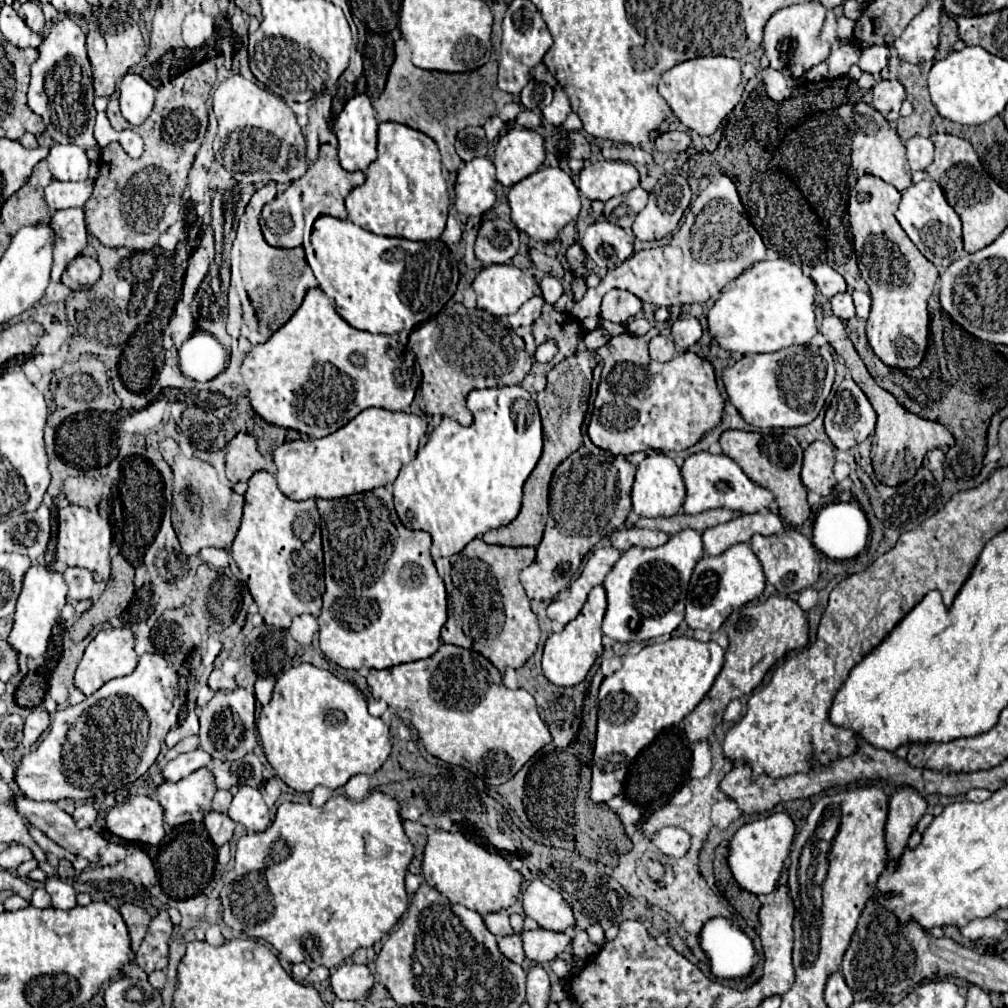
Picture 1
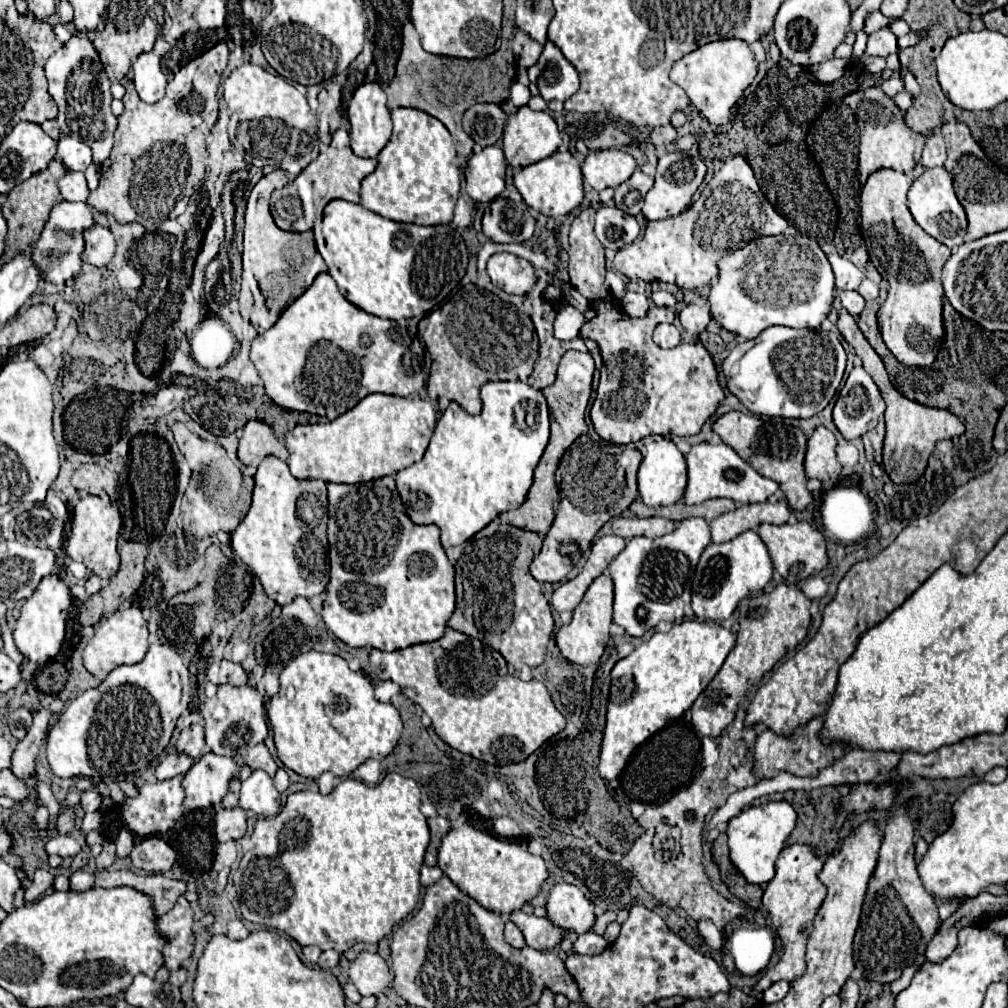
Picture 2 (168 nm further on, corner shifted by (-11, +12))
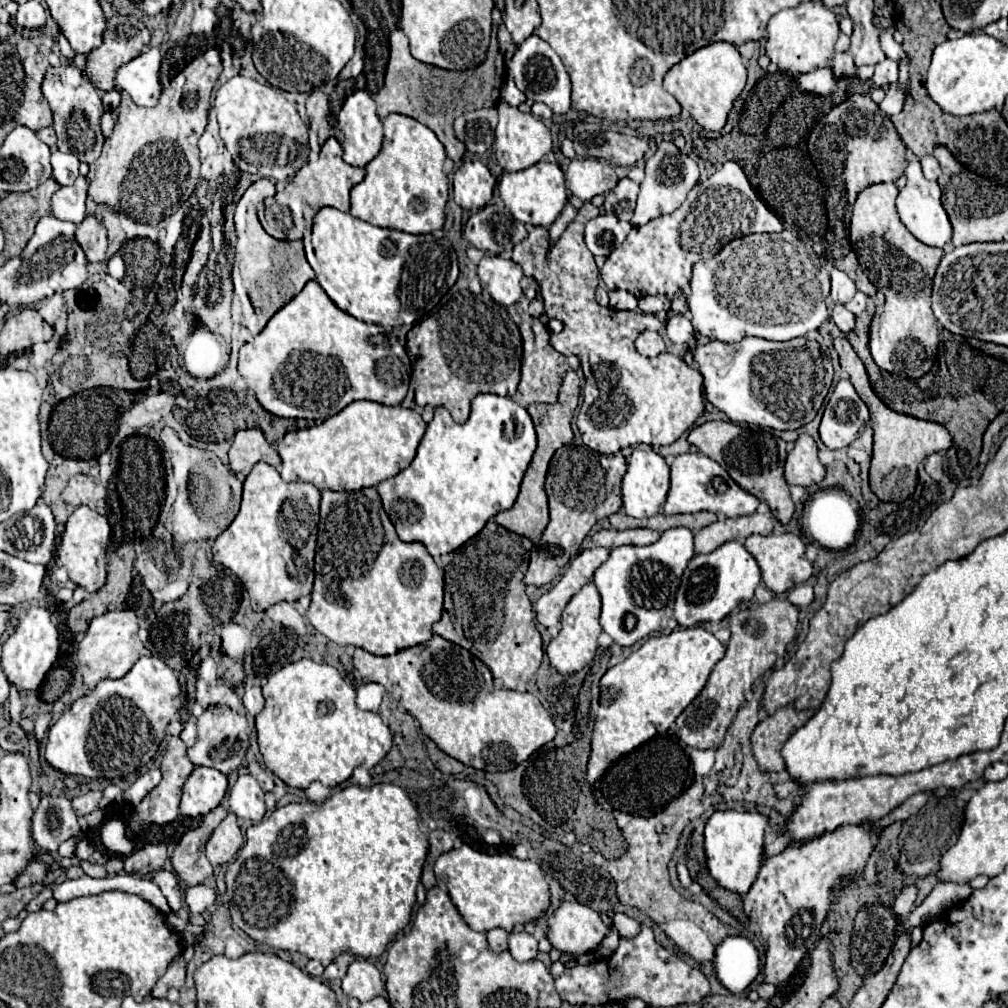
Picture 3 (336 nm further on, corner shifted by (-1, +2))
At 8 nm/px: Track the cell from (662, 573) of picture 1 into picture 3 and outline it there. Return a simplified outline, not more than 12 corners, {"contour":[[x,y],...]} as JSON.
{"contour":[[689,528],[613,548],[593,578],[603,632],[663,632],[693,554]]}

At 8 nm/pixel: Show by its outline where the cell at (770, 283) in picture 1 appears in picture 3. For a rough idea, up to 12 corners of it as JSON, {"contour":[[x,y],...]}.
{"contour":[[793,230],[693,266],[701,336],[793,340],[829,316],[829,274]]}

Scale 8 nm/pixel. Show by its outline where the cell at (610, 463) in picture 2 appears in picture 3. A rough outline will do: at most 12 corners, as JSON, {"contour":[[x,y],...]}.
{"contour":[[565,444],[523,582],[545,586],[623,506],[625,458]]}

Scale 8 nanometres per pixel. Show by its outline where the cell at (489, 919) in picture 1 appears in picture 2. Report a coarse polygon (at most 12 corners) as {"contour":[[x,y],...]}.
{"contour":[[521,910],[511,922],[523,932],[529,948],[551,950],[565,930],[549,918]]}

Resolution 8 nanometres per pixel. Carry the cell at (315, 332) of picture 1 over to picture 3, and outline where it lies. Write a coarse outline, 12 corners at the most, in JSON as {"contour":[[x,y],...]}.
{"contour":[[315,280],[239,350],[279,418],[401,404],[395,338]]}

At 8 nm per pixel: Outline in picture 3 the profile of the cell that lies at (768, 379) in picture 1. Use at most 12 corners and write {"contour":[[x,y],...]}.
{"contour":[[807,338],[711,340],[693,358],[735,424],[797,430],[831,358]]}

